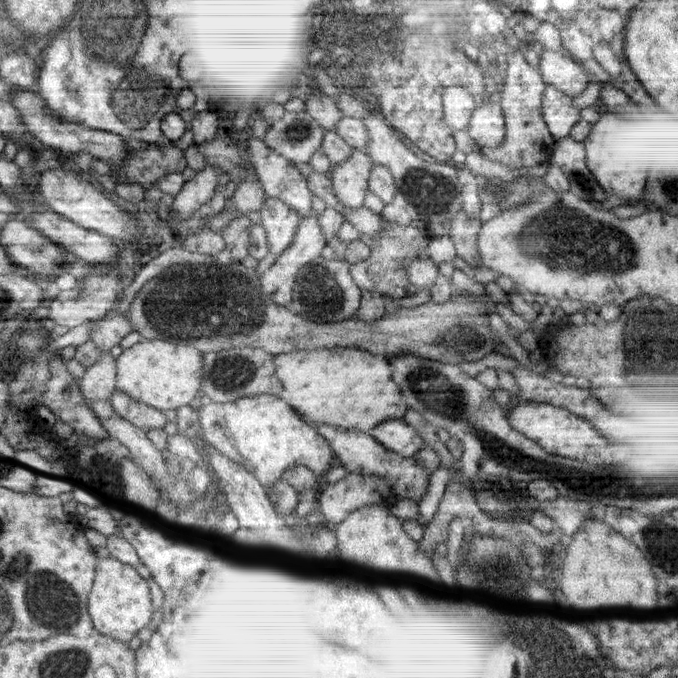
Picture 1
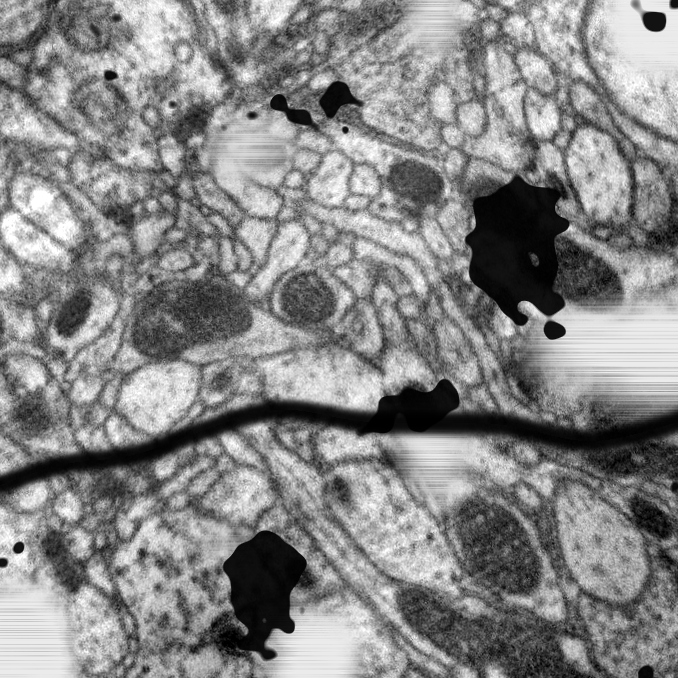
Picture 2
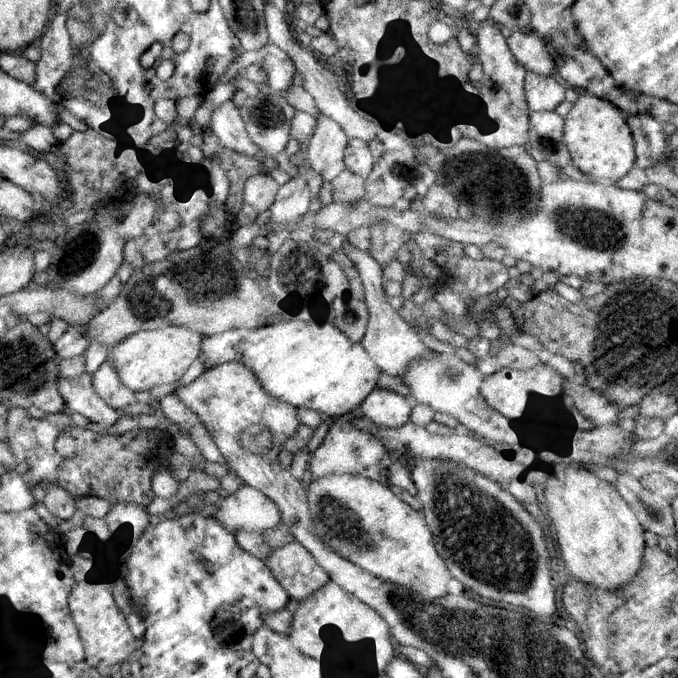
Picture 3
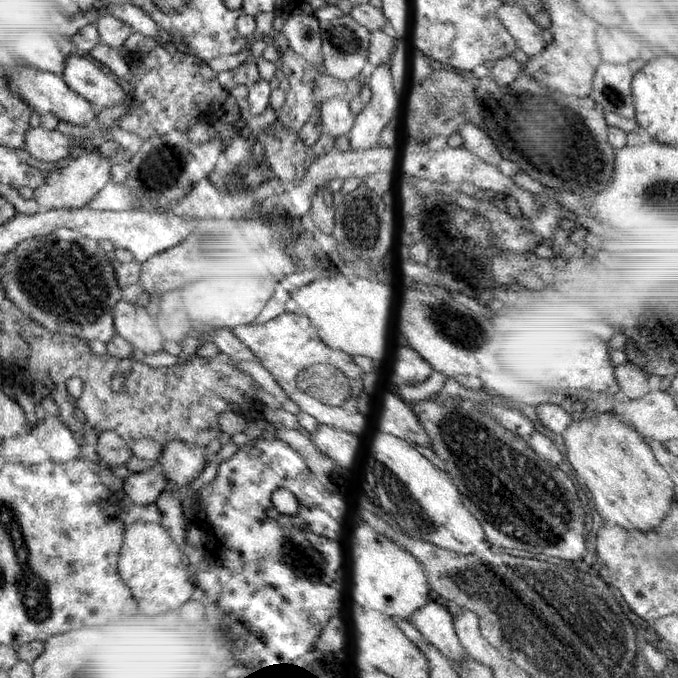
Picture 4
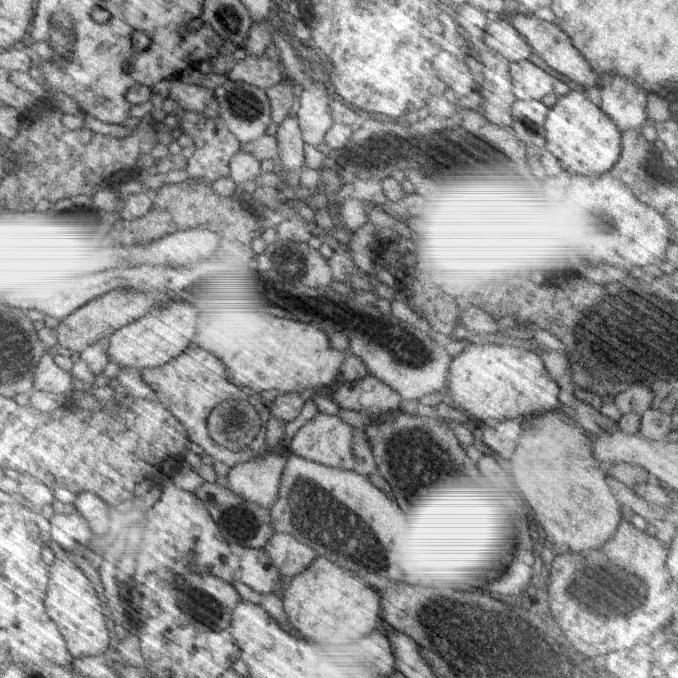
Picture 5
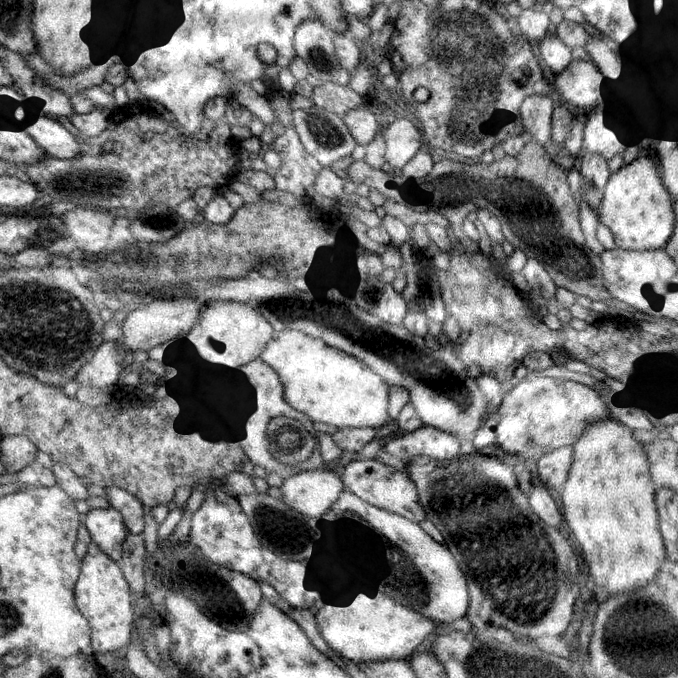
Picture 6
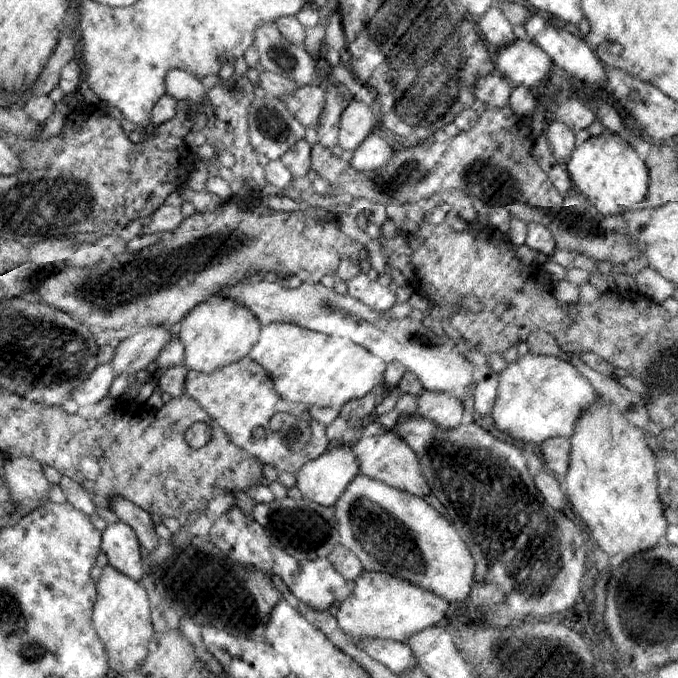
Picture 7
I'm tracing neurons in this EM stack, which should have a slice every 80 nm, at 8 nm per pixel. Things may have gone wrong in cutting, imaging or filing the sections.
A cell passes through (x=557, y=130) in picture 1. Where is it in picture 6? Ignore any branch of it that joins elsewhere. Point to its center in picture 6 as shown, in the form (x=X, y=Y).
(x=600, y=133)

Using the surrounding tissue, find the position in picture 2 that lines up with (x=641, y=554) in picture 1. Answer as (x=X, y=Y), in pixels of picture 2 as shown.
(x=627, y=524)

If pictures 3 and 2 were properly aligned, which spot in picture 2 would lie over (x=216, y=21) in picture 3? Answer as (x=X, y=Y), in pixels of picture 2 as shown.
(x=208, y=62)

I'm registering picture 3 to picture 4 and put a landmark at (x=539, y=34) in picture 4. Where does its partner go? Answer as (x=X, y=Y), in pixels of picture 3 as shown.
(x=480, y=88)

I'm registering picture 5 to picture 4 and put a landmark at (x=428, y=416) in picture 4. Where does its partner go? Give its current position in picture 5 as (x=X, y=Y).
(x=387, y=444)

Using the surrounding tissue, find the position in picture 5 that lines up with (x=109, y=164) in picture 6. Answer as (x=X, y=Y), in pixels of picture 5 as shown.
(x=27, y=166)

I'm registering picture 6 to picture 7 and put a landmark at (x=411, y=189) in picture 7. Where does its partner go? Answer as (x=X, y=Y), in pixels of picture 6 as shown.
(x=456, y=203)

